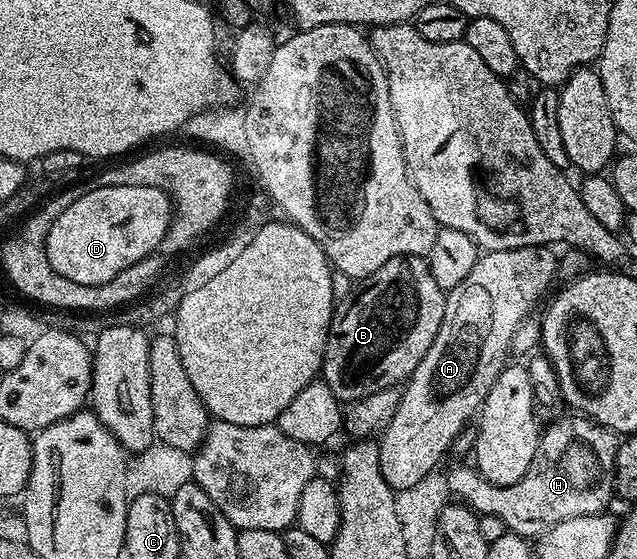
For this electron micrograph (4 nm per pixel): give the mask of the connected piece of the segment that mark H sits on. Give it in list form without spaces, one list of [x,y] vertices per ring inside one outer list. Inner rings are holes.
[[[571,414],[555,420],[542,429],[537,454],[533,454],[533,462],[529,462],[529,470],[525,470],[525,478],[521,478],[513,486],[497,486],[489,482],[479,473],[478,468],[455,468],[446,473],[448,490],[458,503],[467,505],[479,516],[493,516],[505,522],[508,532],[516,532],[524,538],[535,538],[547,531],[552,524],[565,518],[577,518],[585,514],[597,514],[606,509],[606,504],[613,500],[615,490],[615,459],[619,453],[616,433],[610,428],[602,428],[593,418],[583,414]]]

